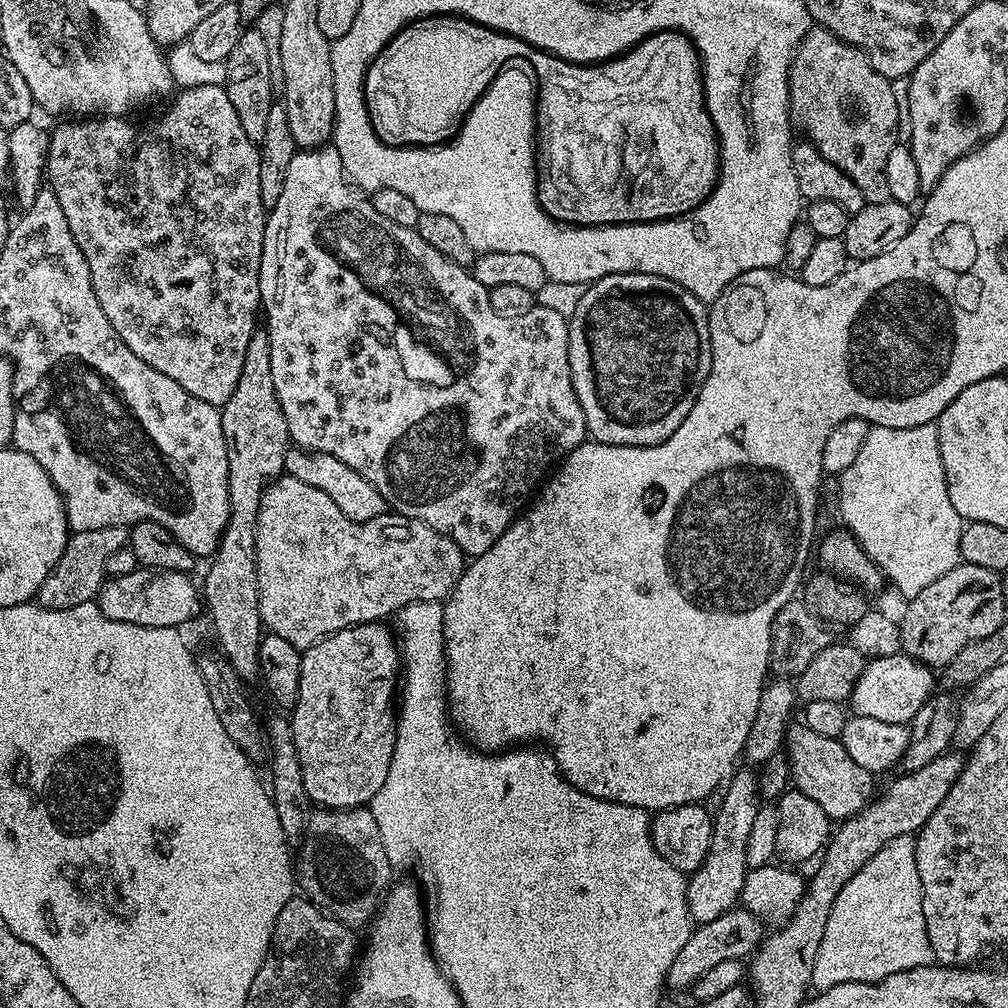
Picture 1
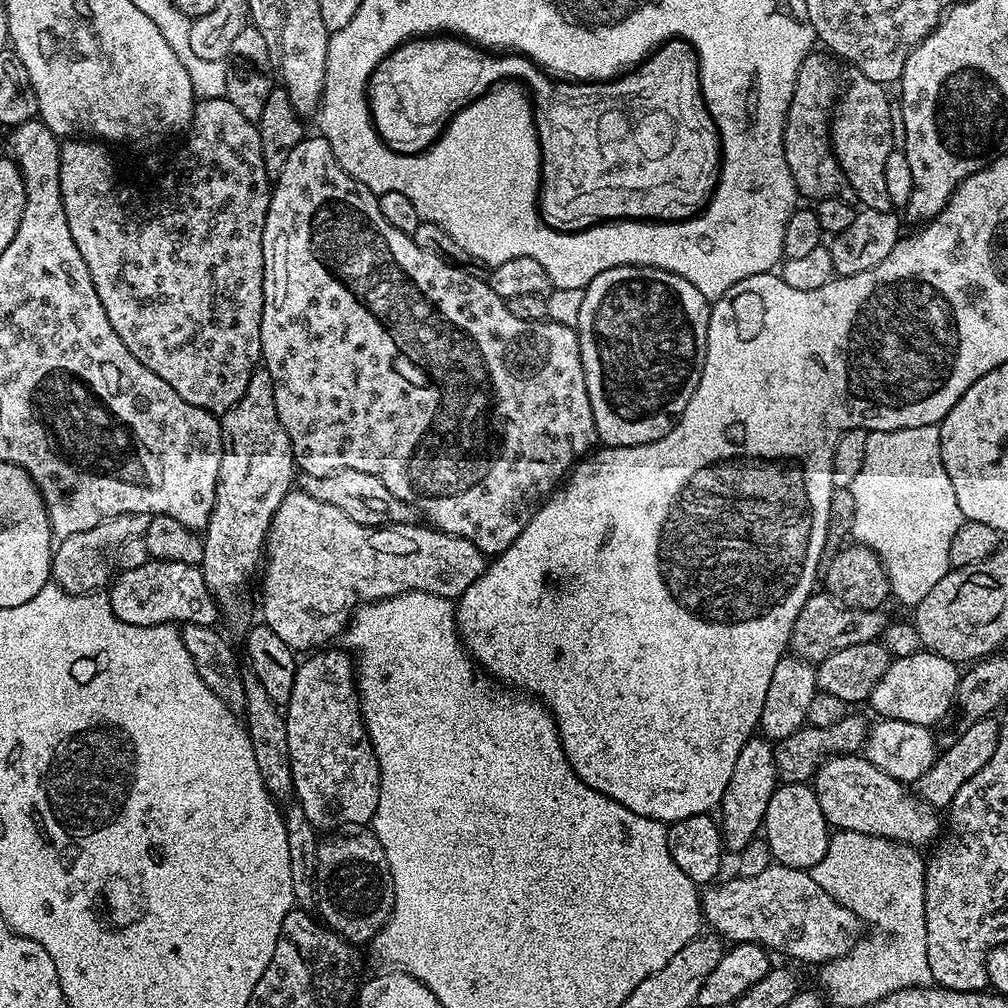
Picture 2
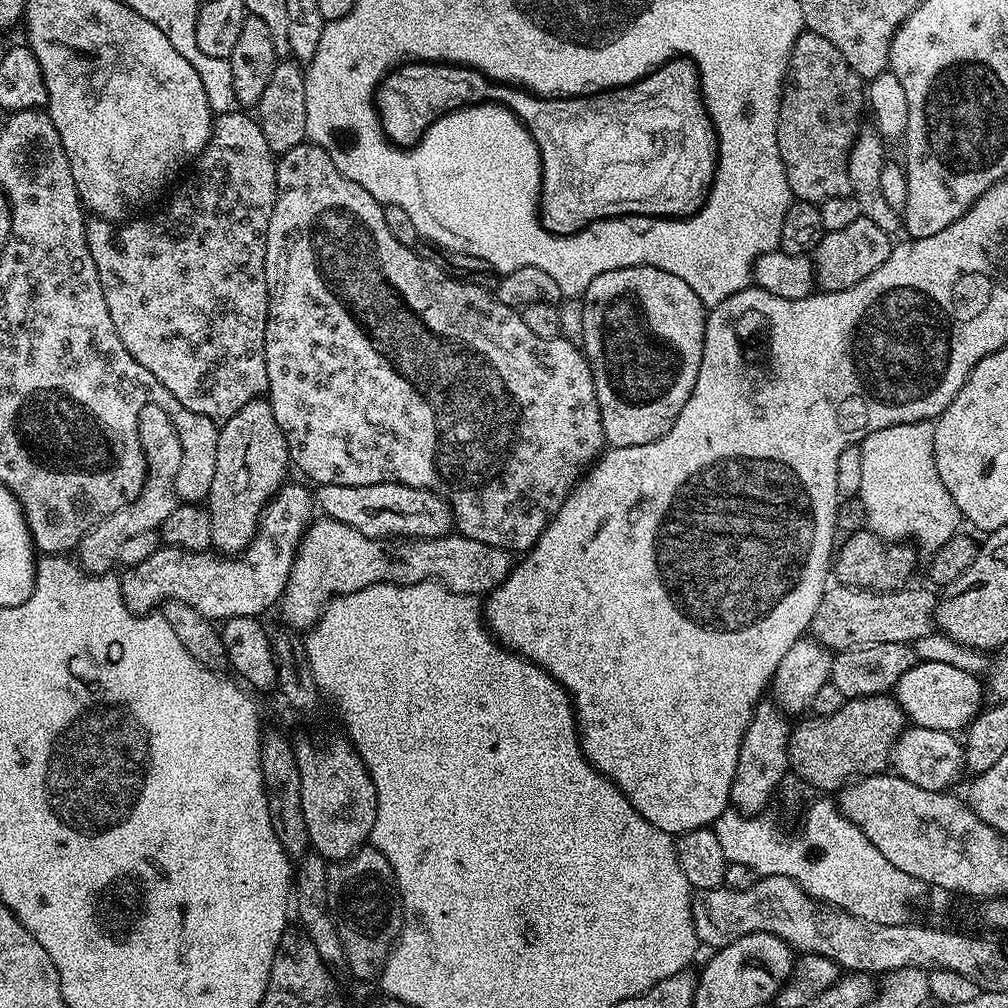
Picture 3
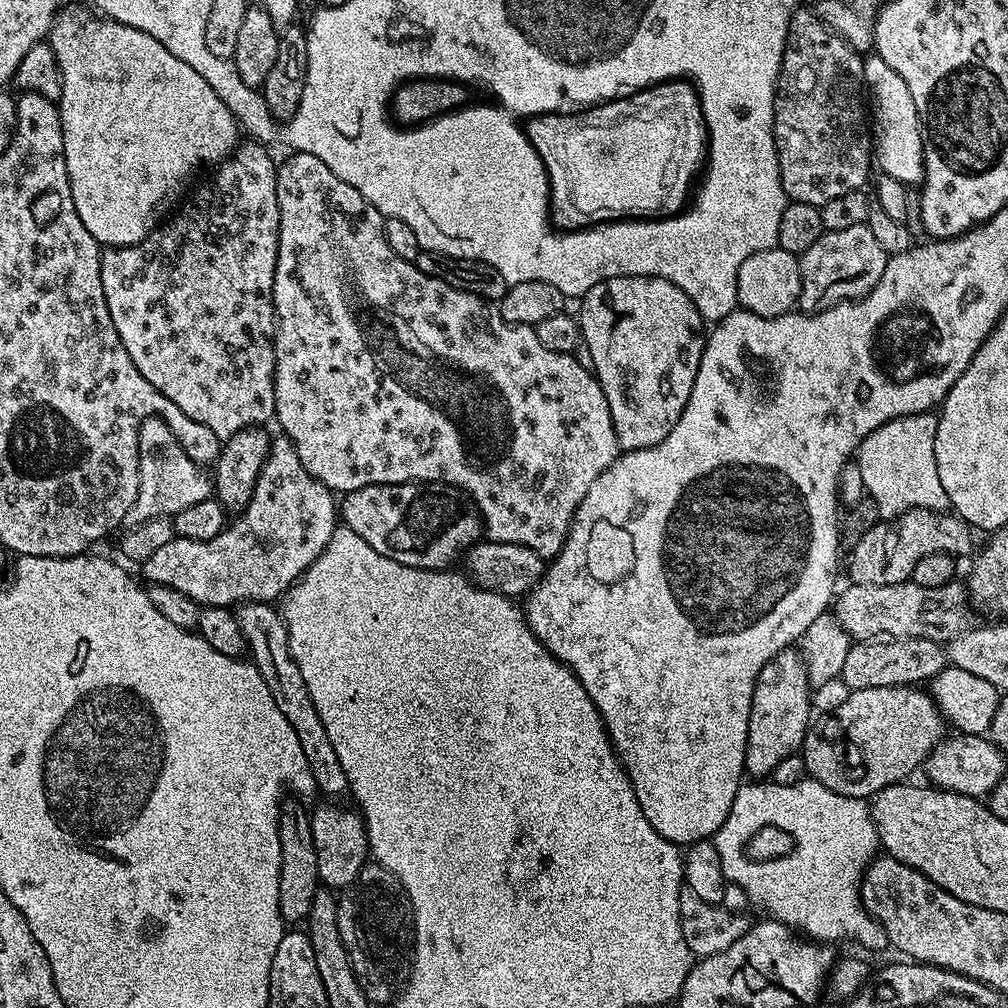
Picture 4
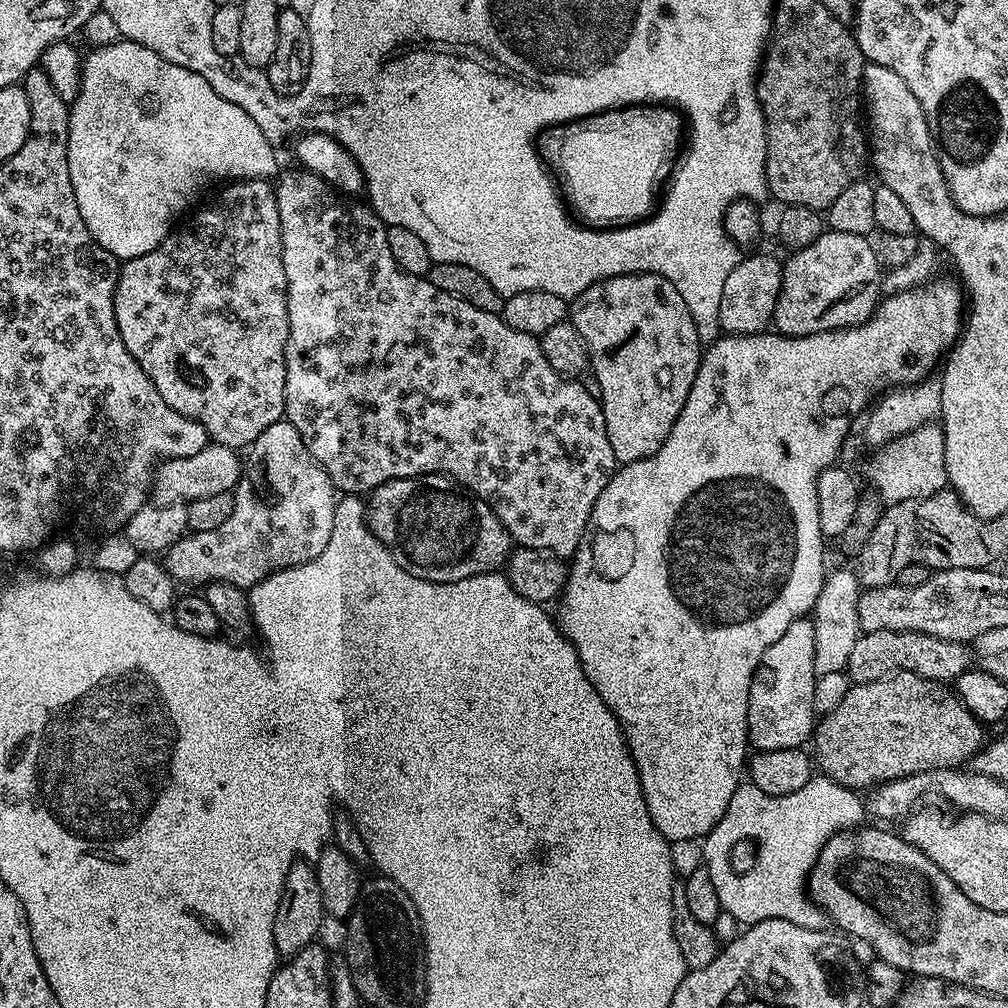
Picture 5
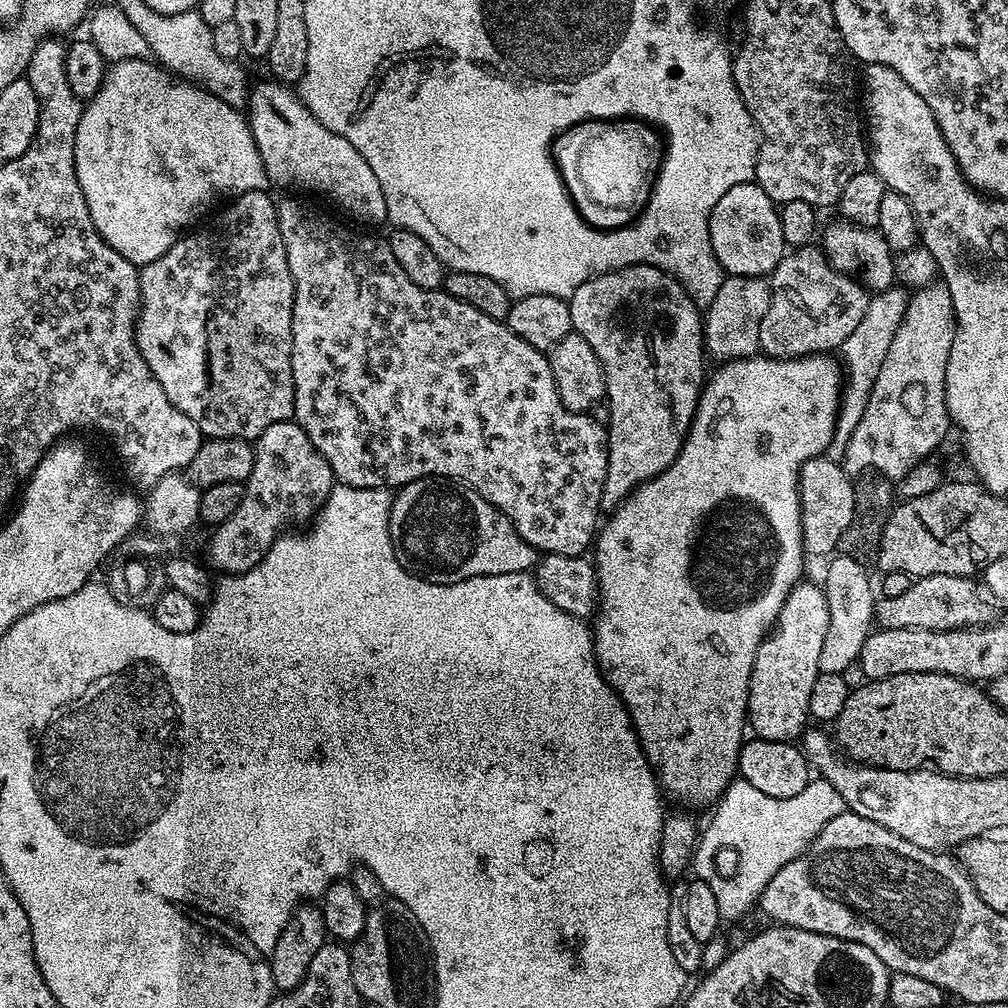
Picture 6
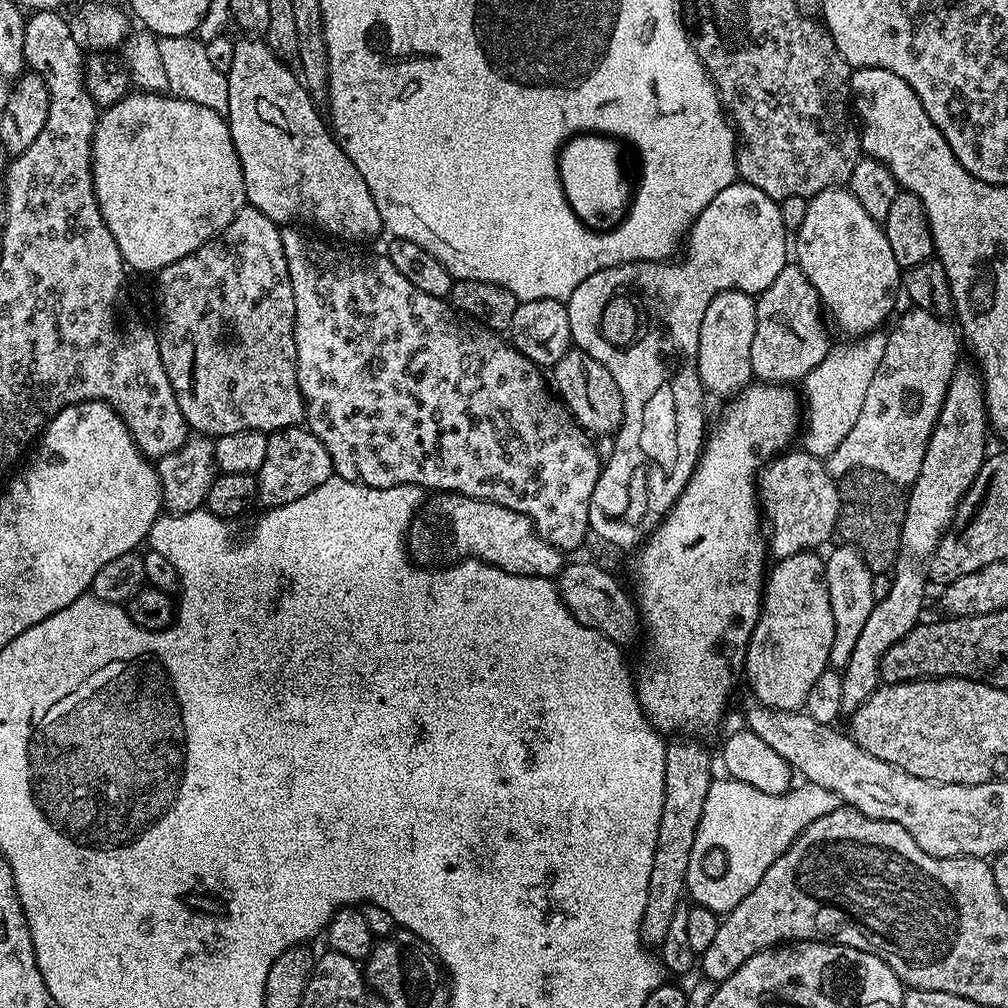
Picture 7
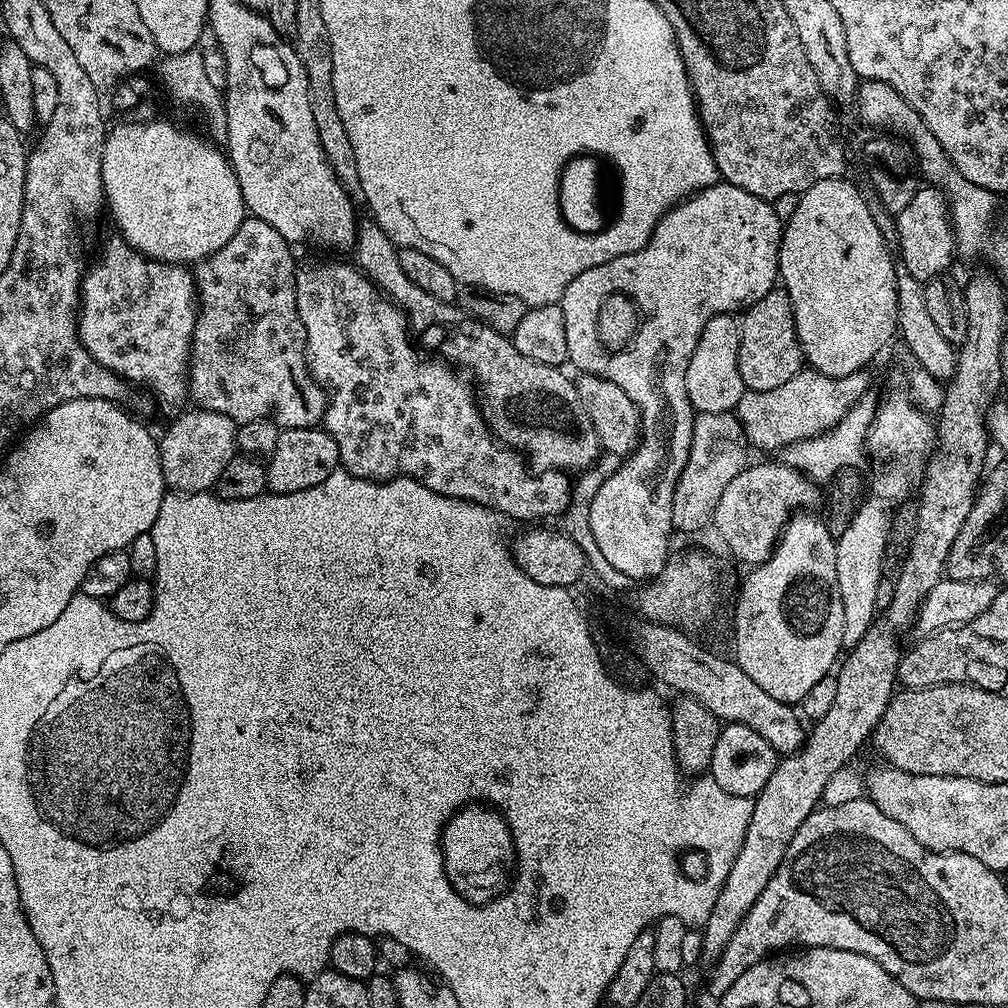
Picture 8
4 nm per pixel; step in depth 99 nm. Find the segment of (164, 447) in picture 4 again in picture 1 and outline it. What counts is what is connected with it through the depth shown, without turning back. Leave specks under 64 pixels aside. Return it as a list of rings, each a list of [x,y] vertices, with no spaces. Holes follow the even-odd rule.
[[[106,526],[102,530],[72,532],[68,538],[66,550],[62,550],[62,558],[58,558],[46,582],[42,582],[38,603],[44,608],[54,610],[70,610],[70,606],[93,603],[106,579],[106,561],[109,560],[110,554],[114,554],[114,550],[127,545],[128,534],[127,527],[118,526]]]

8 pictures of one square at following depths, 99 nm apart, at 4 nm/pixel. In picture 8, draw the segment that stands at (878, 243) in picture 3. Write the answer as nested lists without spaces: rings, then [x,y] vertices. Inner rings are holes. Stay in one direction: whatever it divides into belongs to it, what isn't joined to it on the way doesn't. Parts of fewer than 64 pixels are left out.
[[[773,290],[758,298],[758,302],[748,305],[743,316],[739,321],[738,374],[742,374],[745,389],[772,390],[782,386],[805,367],[804,351],[800,348],[794,326],[792,303],[783,290]]]

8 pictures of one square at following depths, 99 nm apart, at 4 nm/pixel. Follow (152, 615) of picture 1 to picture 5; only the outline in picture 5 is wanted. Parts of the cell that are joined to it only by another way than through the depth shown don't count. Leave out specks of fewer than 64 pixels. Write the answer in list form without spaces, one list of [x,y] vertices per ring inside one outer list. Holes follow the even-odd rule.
[[[282,418],[274,426],[266,426],[253,444],[249,444],[242,460],[240,481],[237,482],[234,495],[234,514],[218,526],[218,530],[205,532],[188,532],[181,540],[174,542],[167,552],[163,553],[162,563],[165,570],[176,581],[177,585],[197,584],[203,586],[210,582],[230,582],[242,589],[253,588],[270,574],[283,568],[298,566],[318,558],[330,542],[334,530],[334,510],[338,499],[338,490],[332,485],[330,474],[306,450],[302,434]]]

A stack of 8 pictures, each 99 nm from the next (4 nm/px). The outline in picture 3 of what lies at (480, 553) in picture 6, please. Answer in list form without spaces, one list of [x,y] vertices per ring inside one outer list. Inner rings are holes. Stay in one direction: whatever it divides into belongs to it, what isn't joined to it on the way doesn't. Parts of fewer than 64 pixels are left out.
[[[318,484],[314,488],[314,504],[329,520],[354,526],[376,540],[411,538],[433,540],[453,531],[452,508],[436,492],[427,492],[405,484],[371,484],[370,486],[334,486]]]

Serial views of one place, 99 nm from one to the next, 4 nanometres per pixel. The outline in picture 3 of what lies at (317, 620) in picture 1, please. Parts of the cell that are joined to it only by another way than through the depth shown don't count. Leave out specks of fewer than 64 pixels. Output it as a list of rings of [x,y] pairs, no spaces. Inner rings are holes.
[[[316,518],[300,540],[288,585],[280,597],[278,613],[288,623],[285,625],[289,629],[307,630],[316,623],[325,604],[333,596],[357,592],[371,584],[417,584],[423,580],[435,580],[458,594],[480,598],[500,587],[513,567],[513,557],[505,548],[459,534],[439,536],[433,540],[376,540],[354,530],[354,526]]]

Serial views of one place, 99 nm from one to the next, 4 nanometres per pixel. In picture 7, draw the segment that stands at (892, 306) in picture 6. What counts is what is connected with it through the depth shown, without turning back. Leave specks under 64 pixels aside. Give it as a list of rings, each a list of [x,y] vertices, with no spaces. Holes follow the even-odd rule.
[[[877,330],[872,333],[868,333],[865,336],[857,337],[854,341],[848,343],[850,345],[846,347],[844,346],[836,347],[835,345],[834,347],[831,347],[829,349],[826,358],[824,358],[822,362],[820,362],[818,366],[816,366],[814,370],[810,372],[810,374],[804,377],[802,381],[802,387],[804,387],[804,396],[802,392],[802,398],[803,401],[804,398],[806,400],[806,406],[804,405],[804,420],[806,424],[808,422],[808,428],[804,432],[804,444],[802,444],[802,446],[806,452],[812,453],[814,454],[815,457],[826,460],[828,456],[838,448],[838,445],[839,443],[842,442],[842,439],[846,438],[846,435],[850,434],[851,430],[853,430],[855,422],[858,422],[858,417],[860,414],[862,414],[862,408],[864,407],[866,402],[867,391],[870,390],[870,383],[873,382],[874,380],[875,371],[878,370],[879,363],[882,362],[883,351],[886,350],[887,341],[888,341],[887,335],[883,331]]]

